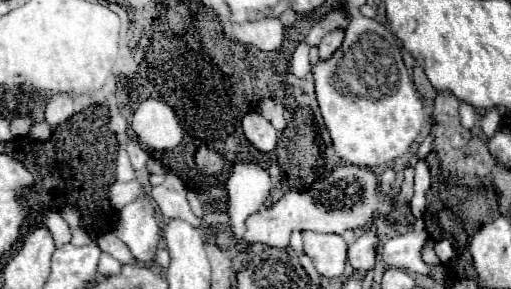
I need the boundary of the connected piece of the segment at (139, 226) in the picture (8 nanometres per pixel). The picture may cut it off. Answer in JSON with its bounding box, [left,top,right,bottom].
[115,196,161,262]

